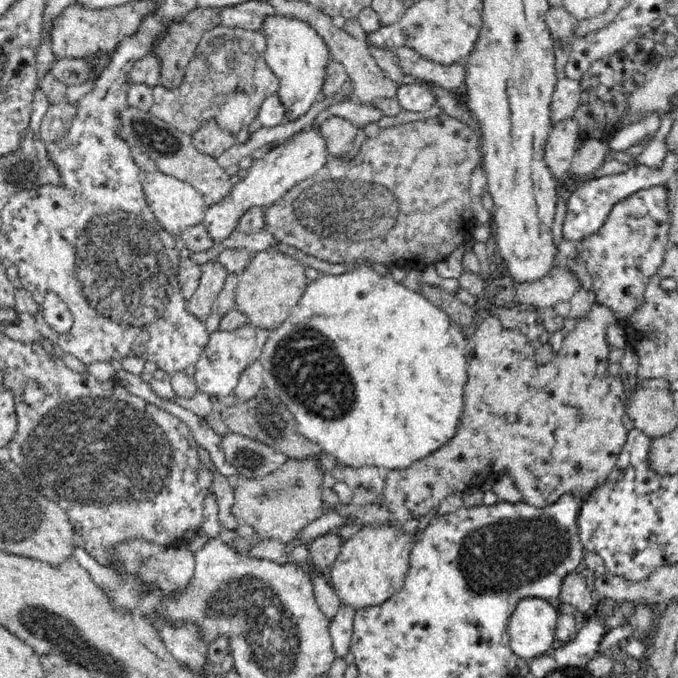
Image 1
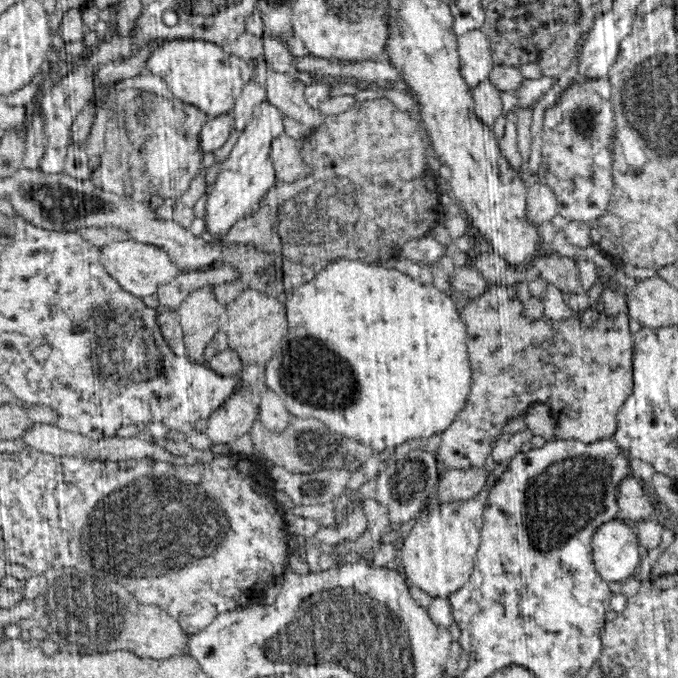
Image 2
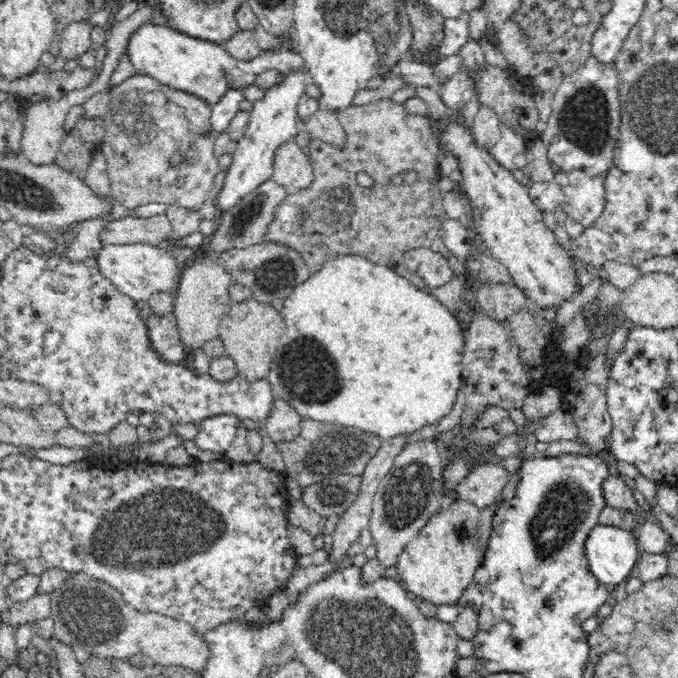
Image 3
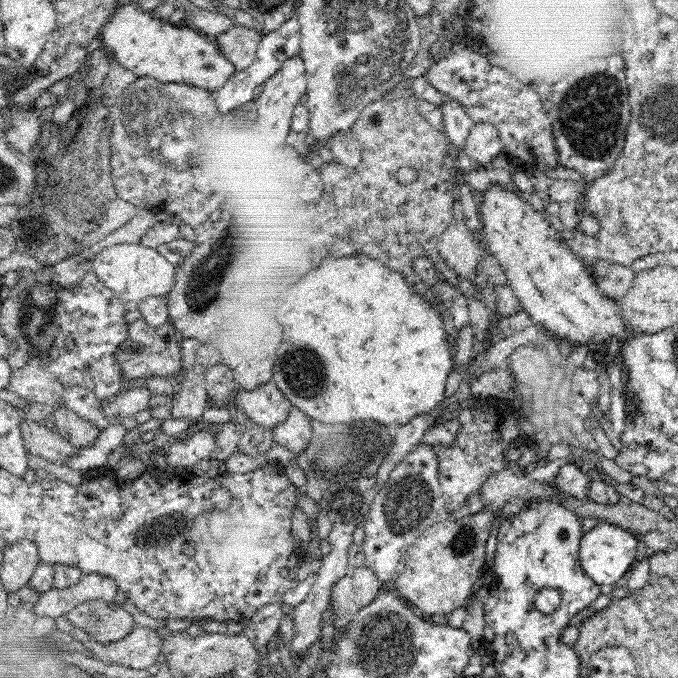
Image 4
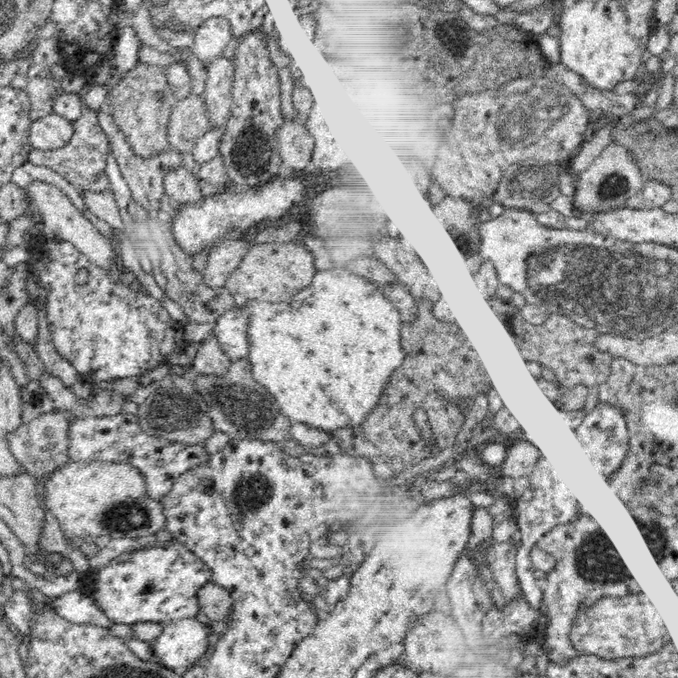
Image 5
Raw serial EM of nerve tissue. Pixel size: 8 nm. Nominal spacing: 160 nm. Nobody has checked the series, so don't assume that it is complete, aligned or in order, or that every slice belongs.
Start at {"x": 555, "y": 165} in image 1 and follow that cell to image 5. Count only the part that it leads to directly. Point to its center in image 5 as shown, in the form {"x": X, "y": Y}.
{"x": 522, "y": 457}

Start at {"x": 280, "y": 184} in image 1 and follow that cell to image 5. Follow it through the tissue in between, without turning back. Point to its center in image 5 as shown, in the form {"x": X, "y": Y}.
{"x": 654, "y": 226}

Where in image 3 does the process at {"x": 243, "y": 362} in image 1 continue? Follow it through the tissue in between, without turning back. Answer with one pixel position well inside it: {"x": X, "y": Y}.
{"x": 216, "y": 434}

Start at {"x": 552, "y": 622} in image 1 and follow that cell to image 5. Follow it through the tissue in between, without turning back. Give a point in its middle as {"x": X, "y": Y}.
{"x": 180, "y": 643}

